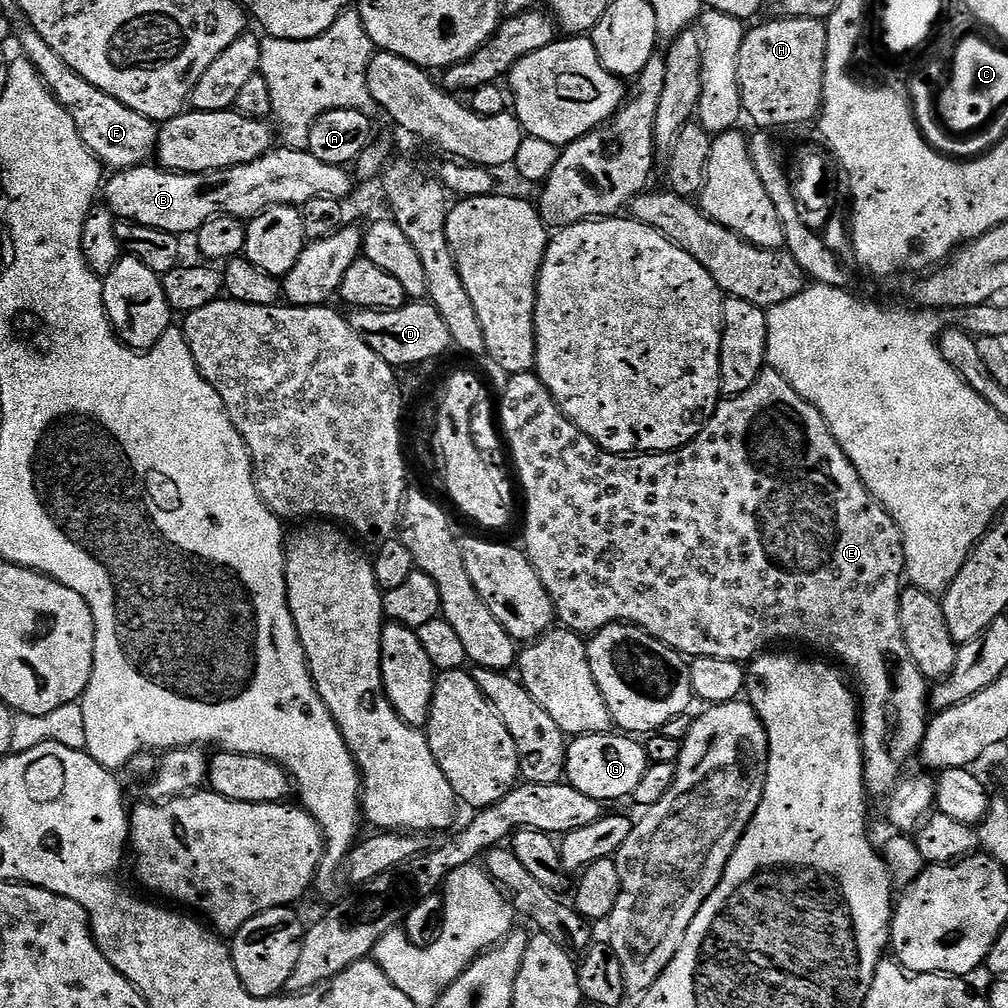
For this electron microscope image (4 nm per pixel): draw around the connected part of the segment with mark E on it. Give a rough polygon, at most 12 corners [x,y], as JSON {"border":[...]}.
{"border":[[765,370],[672,452],[535,371],[500,424],[569,632],[793,640],[858,688],[864,787],[933,811],[902,534]]}

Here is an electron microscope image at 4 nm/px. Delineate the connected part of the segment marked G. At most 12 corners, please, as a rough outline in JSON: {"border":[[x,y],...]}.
{"border":[[628,734],[575,737],[567,783],[601,802],[645,783],[647,750]]}

